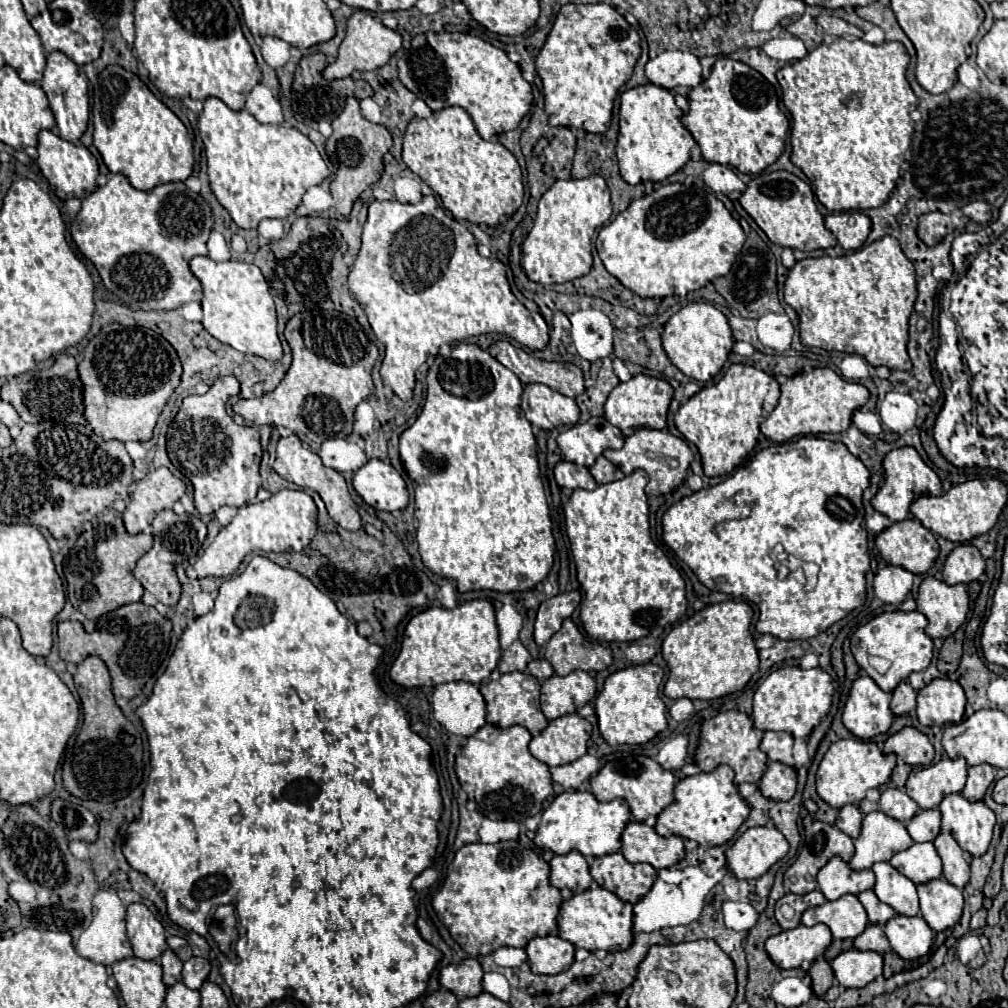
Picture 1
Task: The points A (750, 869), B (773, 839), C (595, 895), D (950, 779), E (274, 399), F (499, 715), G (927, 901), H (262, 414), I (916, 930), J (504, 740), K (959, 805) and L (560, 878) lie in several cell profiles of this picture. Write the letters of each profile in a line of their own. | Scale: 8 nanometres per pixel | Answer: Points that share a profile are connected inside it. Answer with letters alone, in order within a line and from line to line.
A B
C
D
E H
F
G
I
J
K
L

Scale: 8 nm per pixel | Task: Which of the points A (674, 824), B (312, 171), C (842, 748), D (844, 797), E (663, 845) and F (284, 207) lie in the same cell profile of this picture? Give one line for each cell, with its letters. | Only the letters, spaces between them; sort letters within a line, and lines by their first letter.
A
B F
C D
E

